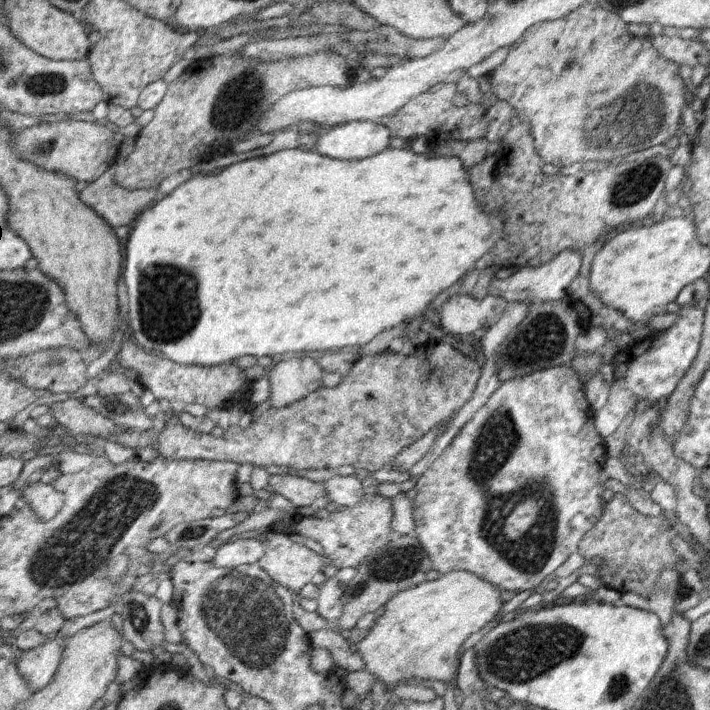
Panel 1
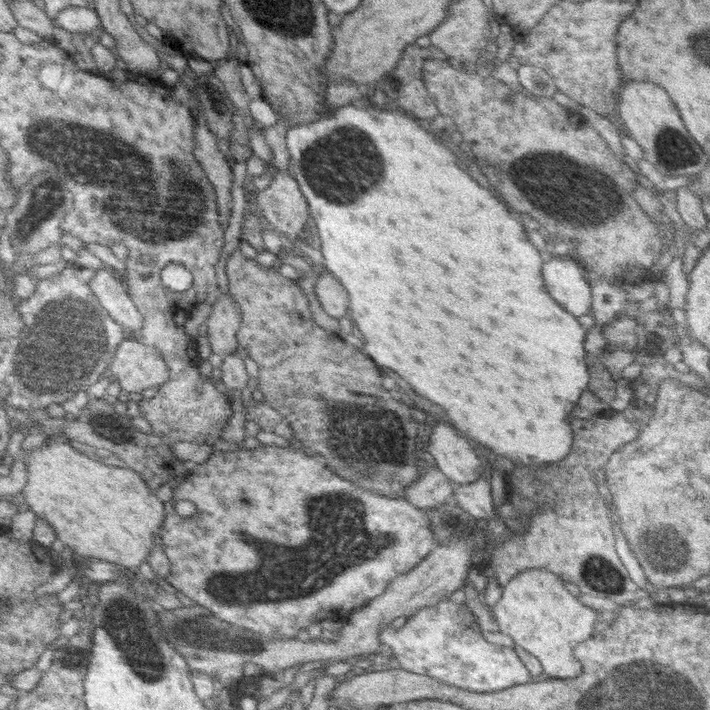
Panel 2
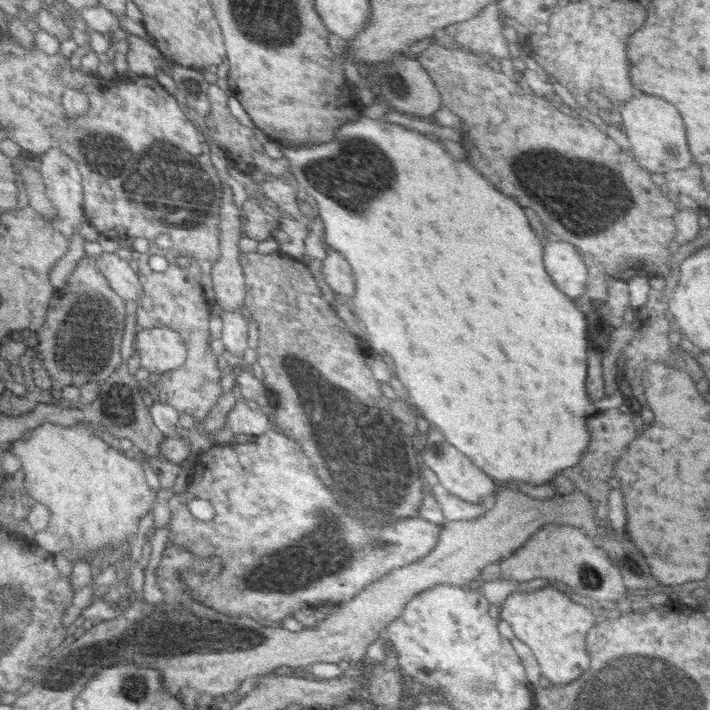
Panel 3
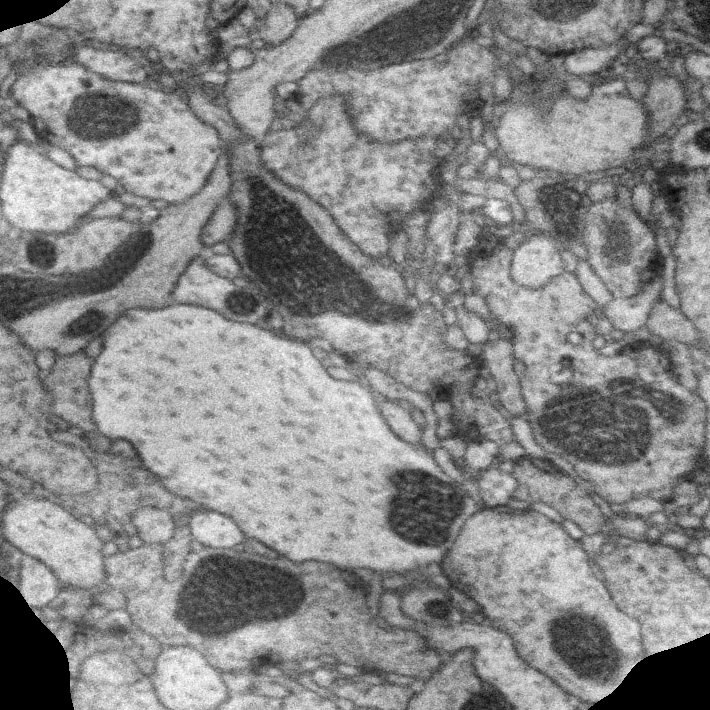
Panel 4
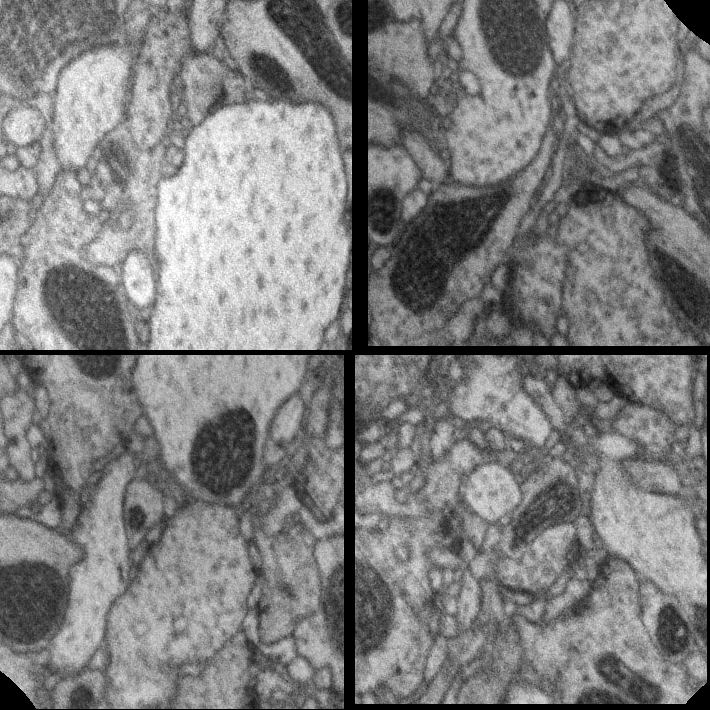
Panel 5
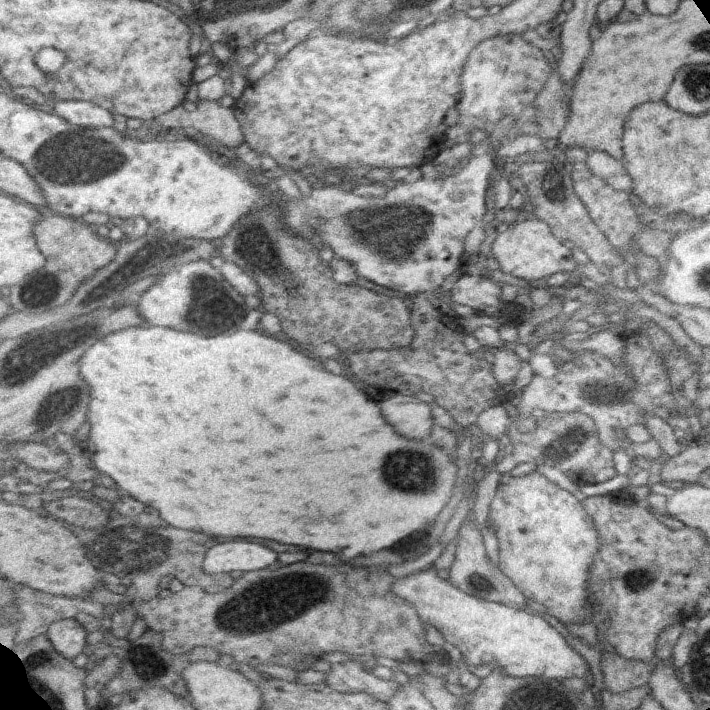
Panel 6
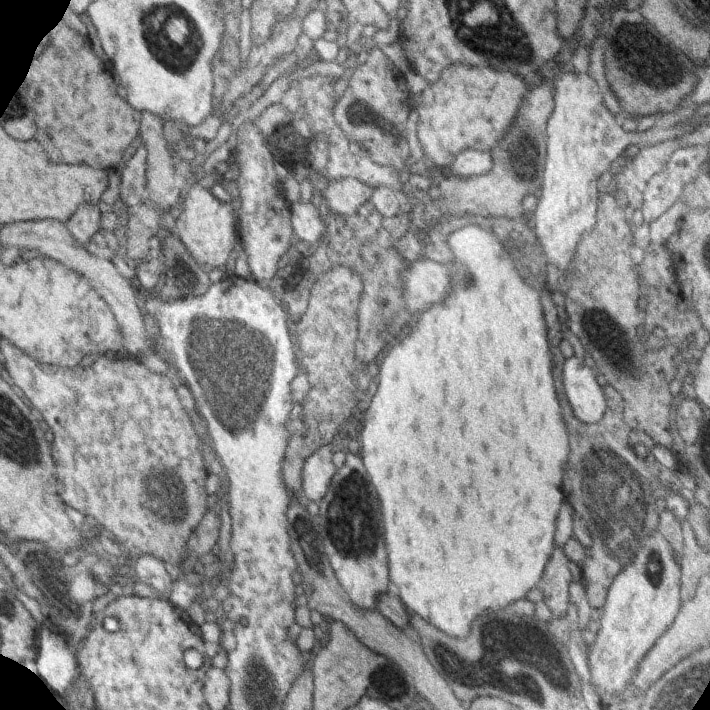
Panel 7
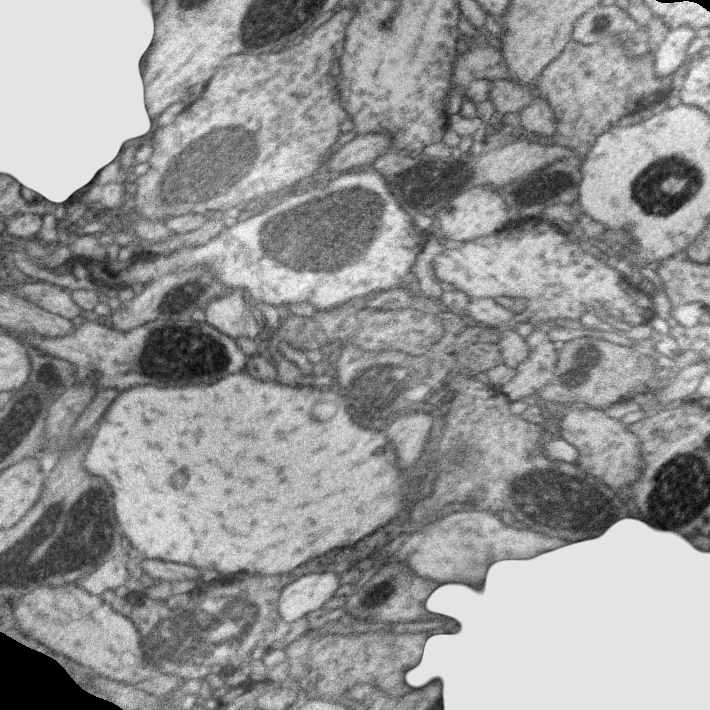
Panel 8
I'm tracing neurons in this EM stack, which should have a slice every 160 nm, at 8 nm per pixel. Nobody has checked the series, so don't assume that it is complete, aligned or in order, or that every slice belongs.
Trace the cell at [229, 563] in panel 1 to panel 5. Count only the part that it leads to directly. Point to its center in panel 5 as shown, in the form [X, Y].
[469, 600]

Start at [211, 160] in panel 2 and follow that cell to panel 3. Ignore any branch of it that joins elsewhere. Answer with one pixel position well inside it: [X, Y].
[228, 280]

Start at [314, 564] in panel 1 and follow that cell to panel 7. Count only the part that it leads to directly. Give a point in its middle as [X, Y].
[205, 226]

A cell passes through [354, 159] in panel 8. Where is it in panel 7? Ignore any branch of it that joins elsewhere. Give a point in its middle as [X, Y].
[48, 238]

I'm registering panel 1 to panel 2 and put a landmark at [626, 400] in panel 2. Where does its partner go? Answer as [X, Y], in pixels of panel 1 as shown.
[492, 118]

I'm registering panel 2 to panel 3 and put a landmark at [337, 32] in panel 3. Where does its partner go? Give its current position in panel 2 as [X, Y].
[345, 26]

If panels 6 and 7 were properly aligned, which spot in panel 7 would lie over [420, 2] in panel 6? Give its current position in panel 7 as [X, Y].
[3, 418]

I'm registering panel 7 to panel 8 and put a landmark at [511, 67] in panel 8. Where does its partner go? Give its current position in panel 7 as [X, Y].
[65, 196]

